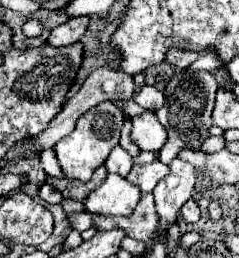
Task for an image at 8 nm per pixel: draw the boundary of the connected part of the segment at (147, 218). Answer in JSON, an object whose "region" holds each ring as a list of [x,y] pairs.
{"region":[[[153,193],[142,196],[134,210],[134,214],[126,218],[106,218],[100,214],[92,214],[92,222],[96,230],[112,230],[112,228],[122,228],[128,232],[128,236],[148,242],[156,230],[158,230],[158,214],[156,214]]]}

